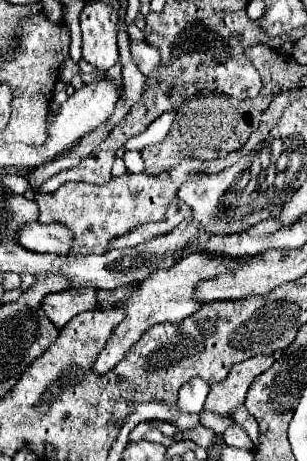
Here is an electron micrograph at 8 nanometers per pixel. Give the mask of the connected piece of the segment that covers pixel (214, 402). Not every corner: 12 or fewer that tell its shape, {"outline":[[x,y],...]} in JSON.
{"outline":[[272,355],[246,359],[210,387],[204,409],[228,417]]}

